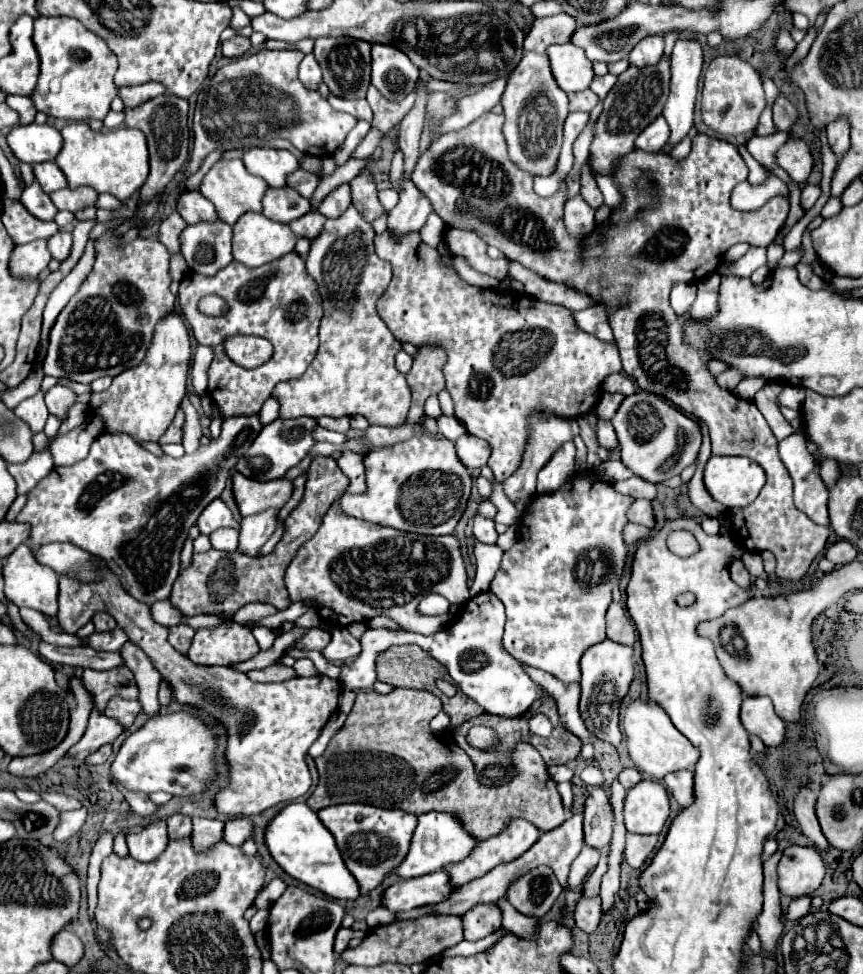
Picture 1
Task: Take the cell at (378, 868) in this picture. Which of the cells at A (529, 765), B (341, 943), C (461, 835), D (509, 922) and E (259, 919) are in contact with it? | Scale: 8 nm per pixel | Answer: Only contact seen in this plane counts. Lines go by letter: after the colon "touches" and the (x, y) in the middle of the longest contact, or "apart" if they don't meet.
A: touches (369, 804)
B: apart
C: touches (409, 844)
D: apart
E: apart

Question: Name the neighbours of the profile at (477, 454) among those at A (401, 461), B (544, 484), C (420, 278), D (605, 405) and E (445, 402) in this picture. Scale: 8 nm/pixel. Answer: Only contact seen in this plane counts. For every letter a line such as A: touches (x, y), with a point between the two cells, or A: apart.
A: touches (459, 458)
B: apart
C: touches (484, 440)
D: apart
E: apart

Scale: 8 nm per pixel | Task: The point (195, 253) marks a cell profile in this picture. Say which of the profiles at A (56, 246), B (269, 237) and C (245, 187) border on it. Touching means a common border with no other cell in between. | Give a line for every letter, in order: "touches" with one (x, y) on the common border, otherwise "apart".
A: apart
B: touches (231, 243)
C: touches (225, 222)

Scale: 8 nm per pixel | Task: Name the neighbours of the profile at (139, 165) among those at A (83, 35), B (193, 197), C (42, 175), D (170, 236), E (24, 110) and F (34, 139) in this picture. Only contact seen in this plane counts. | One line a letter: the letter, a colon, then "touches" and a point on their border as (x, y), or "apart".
A: touches (79, 121)
B: apart
C: touches (61, 171)
D: apart
E: apart
F: touches (61, 144)

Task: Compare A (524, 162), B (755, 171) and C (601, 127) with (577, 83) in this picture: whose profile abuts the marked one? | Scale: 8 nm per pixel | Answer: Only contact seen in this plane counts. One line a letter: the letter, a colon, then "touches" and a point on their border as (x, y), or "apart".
A: touches (552, 74)
B: apart
C: apart

